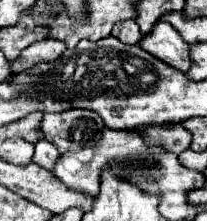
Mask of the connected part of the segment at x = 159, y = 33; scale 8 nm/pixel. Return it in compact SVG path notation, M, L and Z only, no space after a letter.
M159 21L151 29L151 33L139 41L139 45L153 57L165 61L167 65L183 73L187 73L187 69L191 67L189 45L181 39L181 35L169 23Z

